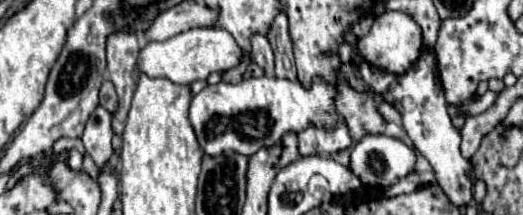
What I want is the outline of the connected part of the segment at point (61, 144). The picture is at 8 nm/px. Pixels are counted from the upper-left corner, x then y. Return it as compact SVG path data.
M60 138L53 145L53 150L55 153L63 150L71 150L72 148L80 149L81 154L85 153L85 148L81 139Z

